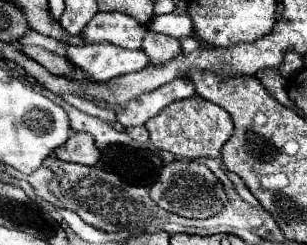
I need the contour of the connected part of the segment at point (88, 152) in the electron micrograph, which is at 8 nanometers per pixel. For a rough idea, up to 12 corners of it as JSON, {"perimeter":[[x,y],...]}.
{"perimeter":[[72,133],[56,149],[70,163],[96,165],[100,151],[92,135]]}

